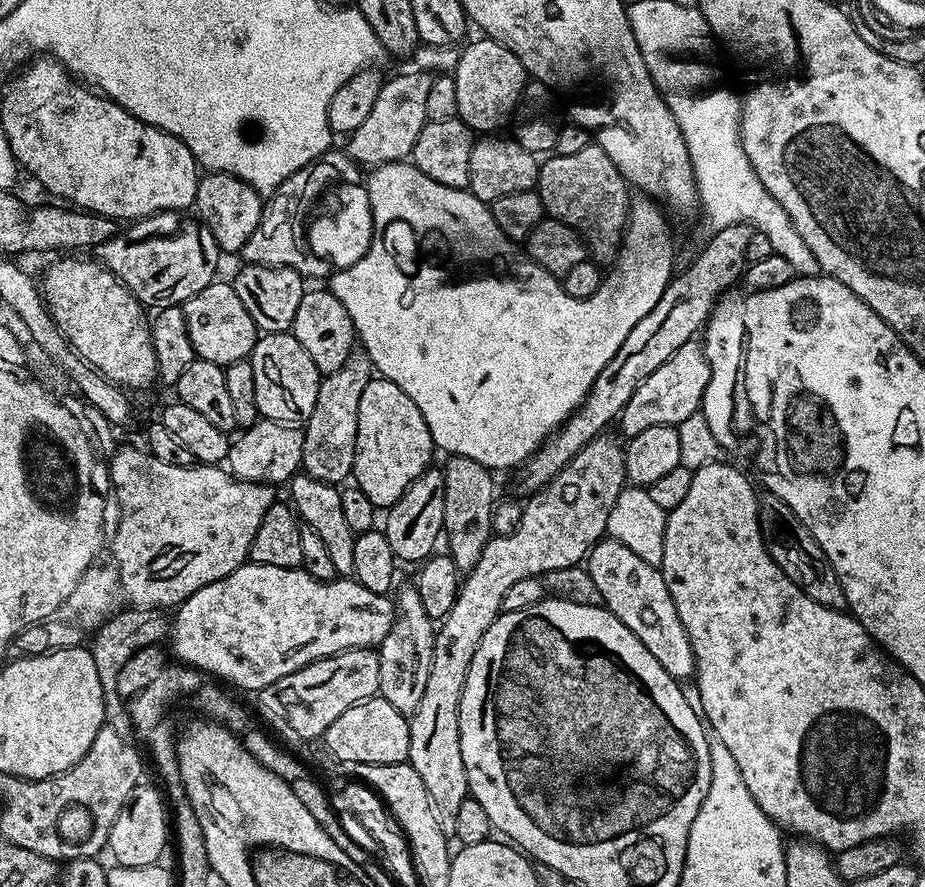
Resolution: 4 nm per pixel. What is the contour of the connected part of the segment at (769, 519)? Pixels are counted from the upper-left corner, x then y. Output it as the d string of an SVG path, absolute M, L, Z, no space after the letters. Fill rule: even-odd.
M765 491L759 497L759 502L760 532L766 537L772 561L786 574L786 578L790 578L790 582L794 582L807 596L814 598L818 606L826 606L839 612L845 611L848 603L842 590L842 582L838 582L834 566L830 566L814 534L806 530L806 526L796 517L794 510L790 510L790 506L786 506L786 502L782 502L782 498L778 498L773 492Z

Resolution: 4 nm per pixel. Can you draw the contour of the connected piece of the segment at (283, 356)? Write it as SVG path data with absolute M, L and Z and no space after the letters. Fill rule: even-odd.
M291 331L265 332L257 339L250 359L254 366L254 394L260 416L266 420L277 420L293 426L300 426L308 421L314 410L314 402L318 402L322 373L314 366L310 354L302 350L302 342L298 342L298 338L294 338Z

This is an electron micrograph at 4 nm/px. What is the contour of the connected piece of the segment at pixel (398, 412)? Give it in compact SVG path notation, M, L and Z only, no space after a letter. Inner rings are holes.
M374 378L362 390L362 398L358 402L358 430L356 431L356 453L354 454L354 466L352 476L355 487L370 498L370 502L377 510L387 510L392 507L398 498L421 476L433 463L432 452L434 445L432 435L414 402L410 402L410 397L402 394L394 382L383 378Z

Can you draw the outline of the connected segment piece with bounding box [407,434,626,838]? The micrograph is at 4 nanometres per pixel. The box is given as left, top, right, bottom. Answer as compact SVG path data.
M605 434L602 436L595 436L595 438L587 444L582 450L578 450L578 454L574 454L574 458L568 465L559 472L559 474L552 479L552 481L540 489L538 492L533 492L523 501L524 509L522 510L522 522L518 522L518 530L514 530L514 534L509 536L493 535L492 539L486 542L486 546L482 550L482 558L478 558L478 562L472 568L471 572L463 577L460 592L456 596L454 606L450 610L450 614L446 614L443 620L439 621L438 627L435 629L436 641L434 642L433 662L430 665L430 674L426 681L426 690L422 696L422 700L414 713L410 716L410 723L408 729L410 730L410 750L408 751L407 763L412 765L414 770L418 770L418 778L422 778L426 790L432 799L432 806L436 810L436 816L440 819L440 825L444 831L445 836L455 837L454 817L458 814L458 806L462 806L462 802L470 795L468 790L468 779L466 778L466 766L462 762L462 746L460 745L460 699L462 698L462 690L466 682L466 674L470 670L470 662L474 662L474 650L478 650L478 642L482 642L482 638L486 634L486 630L490 630L490 626L500 615L502 606L502 597L505 596L506 590L510 590L510 586L514 586L514 582L520 581L522 578L530 578L531 576L543 577L544 573L552 570L562 570L563 567L574 567L579 565L581 561L587 557L592 550L592 545L599 542L599 540L607 533L607 519L610 516L611 510L614 508L615 502L618 501L618 496L626 487L626 477L624 475L624 450L625 445L619 444L618 441L612 437L612 434Z

